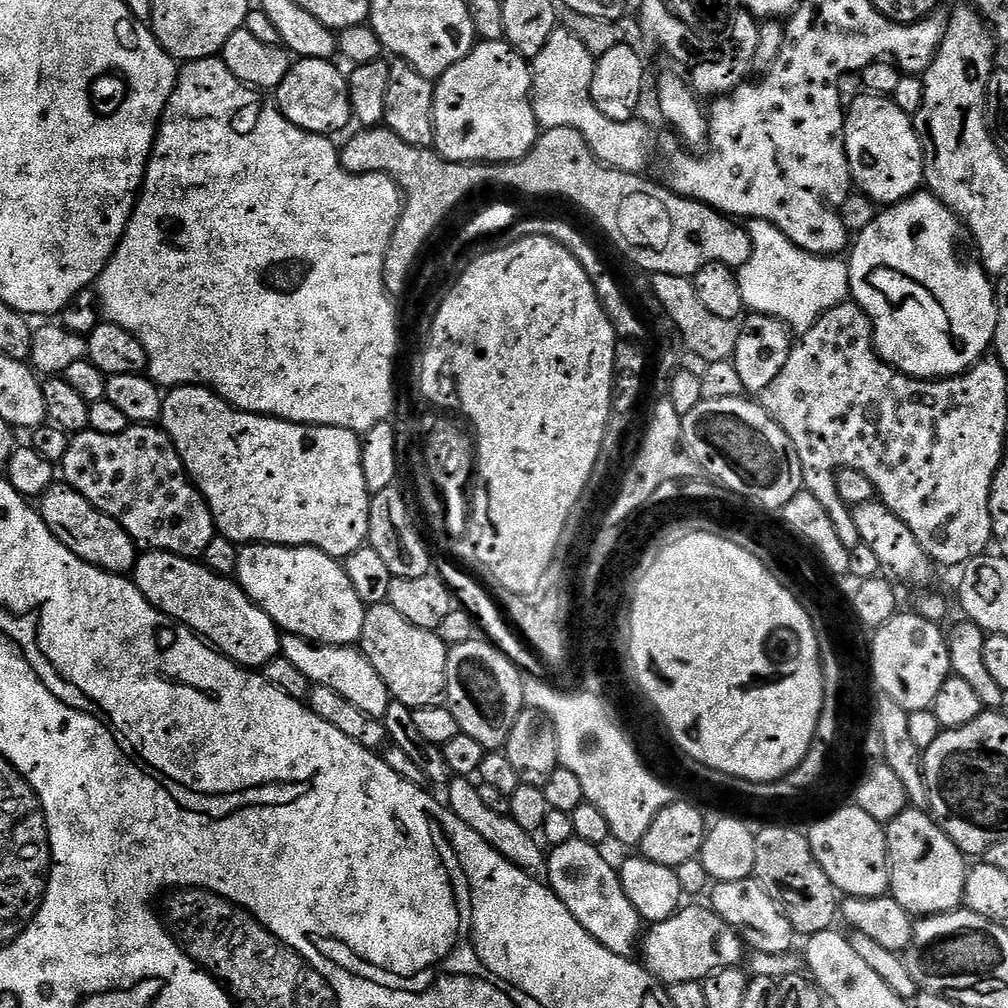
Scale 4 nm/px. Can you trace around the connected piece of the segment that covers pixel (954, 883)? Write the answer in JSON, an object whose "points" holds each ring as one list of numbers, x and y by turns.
{"points":[[910,806,886,825,886,831,892,899,916,918,957,911,964,904,964,883,969,865,964,853,954,846,954,842,950,842,931,815]]}

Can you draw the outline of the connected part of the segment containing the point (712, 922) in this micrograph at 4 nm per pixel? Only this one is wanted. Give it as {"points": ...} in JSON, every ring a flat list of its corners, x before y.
{"points":[[684,906,670,918,651,925,642,936,642,956,643,952,643,967,664,986,695,980,703,982,710,974,743,965,746,960,743,938,708,906]]}

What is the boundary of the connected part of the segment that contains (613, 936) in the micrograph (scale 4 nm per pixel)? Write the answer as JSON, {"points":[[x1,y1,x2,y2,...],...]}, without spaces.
{"points":[[575,838,555,845,546,856,547,883,551,895,563,904,564,911,570,913,590,936,602,942,605,952,632,958,638,952,642,921,630,898,626,898,626,890,622,890,619,871,614,864,612,868,611,862,600,852,603,851,597,845]]}

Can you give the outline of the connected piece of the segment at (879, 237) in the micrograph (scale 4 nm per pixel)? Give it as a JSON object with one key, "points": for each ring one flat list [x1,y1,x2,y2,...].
{"points":[[921,190,901,200,900,203,885,207,877,211,873,221,868,226,858,232,854,243,851,245,850,253,852,257,847,257,848,277,850,278,851,299,868,316,868,323,872,326,872,342,876,345,876,352,883,358,891,368,897,368,905,376,918,376,925,380,943,380,945,376,956,376,971,368,985,359,984,352,993,347,996,334,996,293,993,281,989,276,980,276,980,270,970,270,963,268,961,264,956,264,952,256,952,219,955,214,951,212,941,200,932,195,927,190]]}

